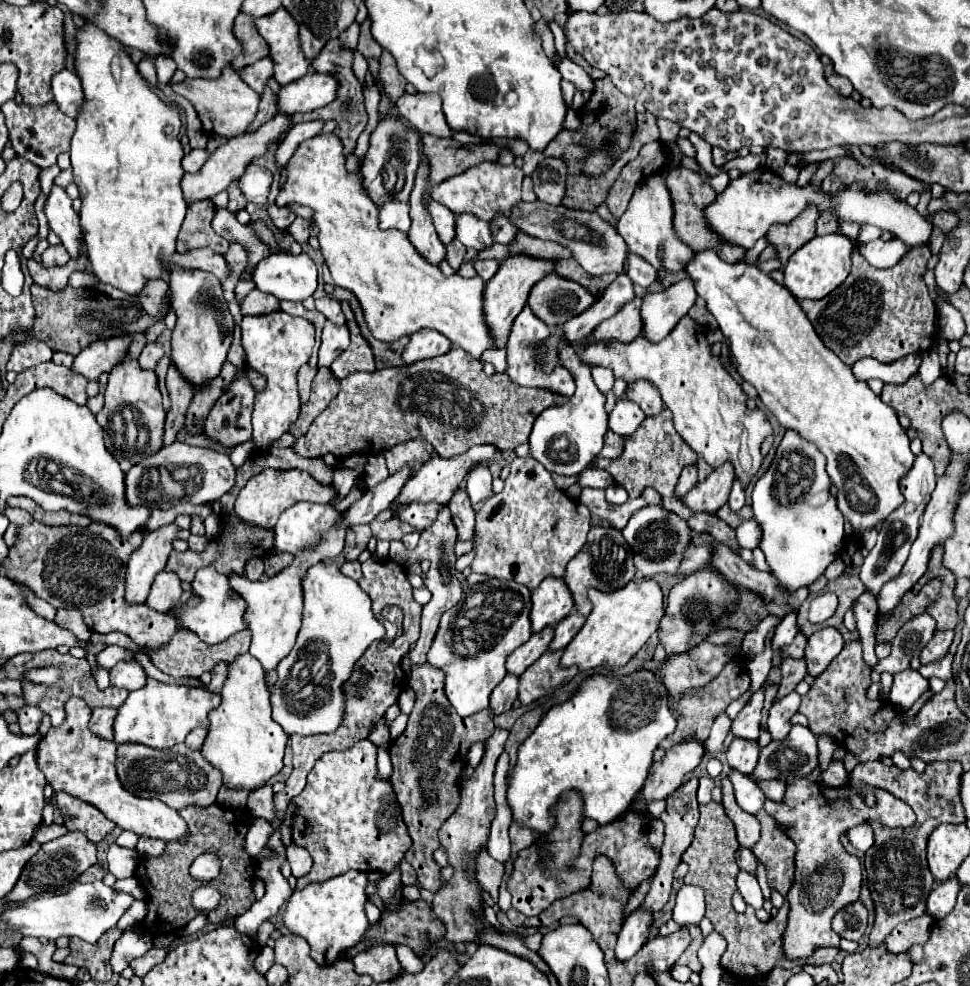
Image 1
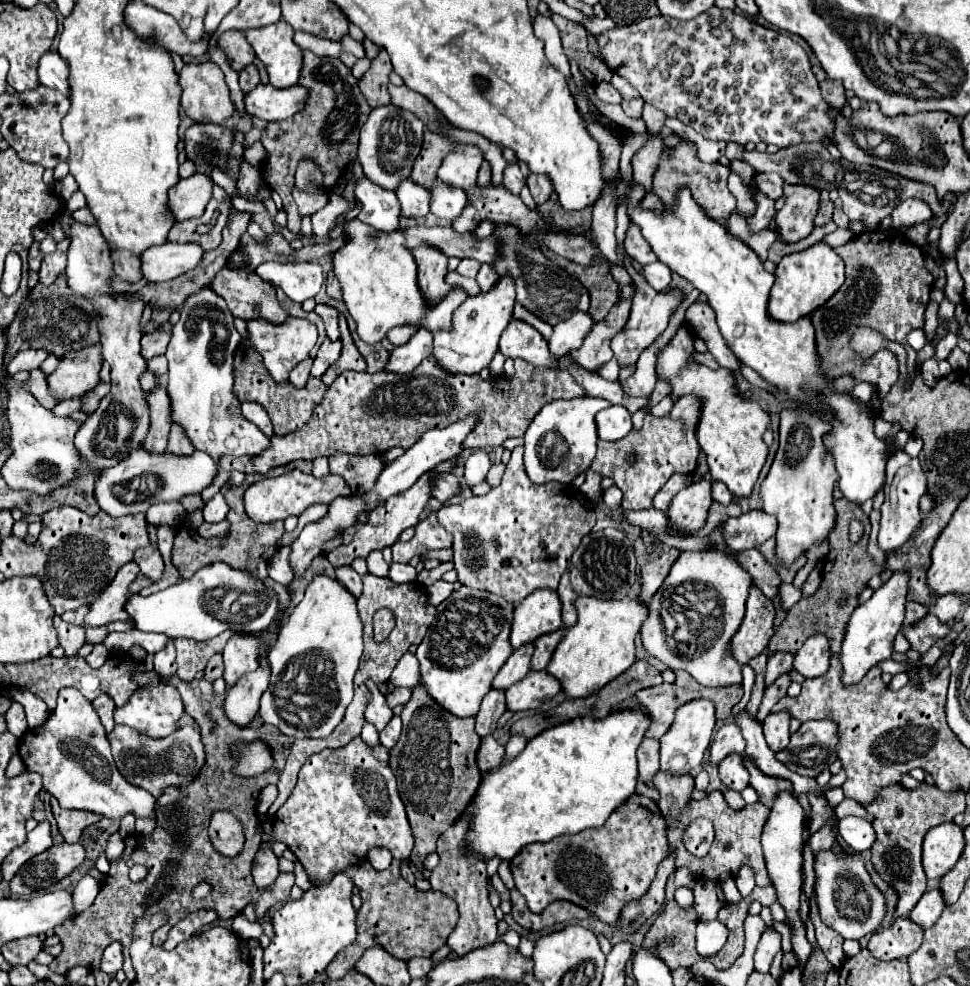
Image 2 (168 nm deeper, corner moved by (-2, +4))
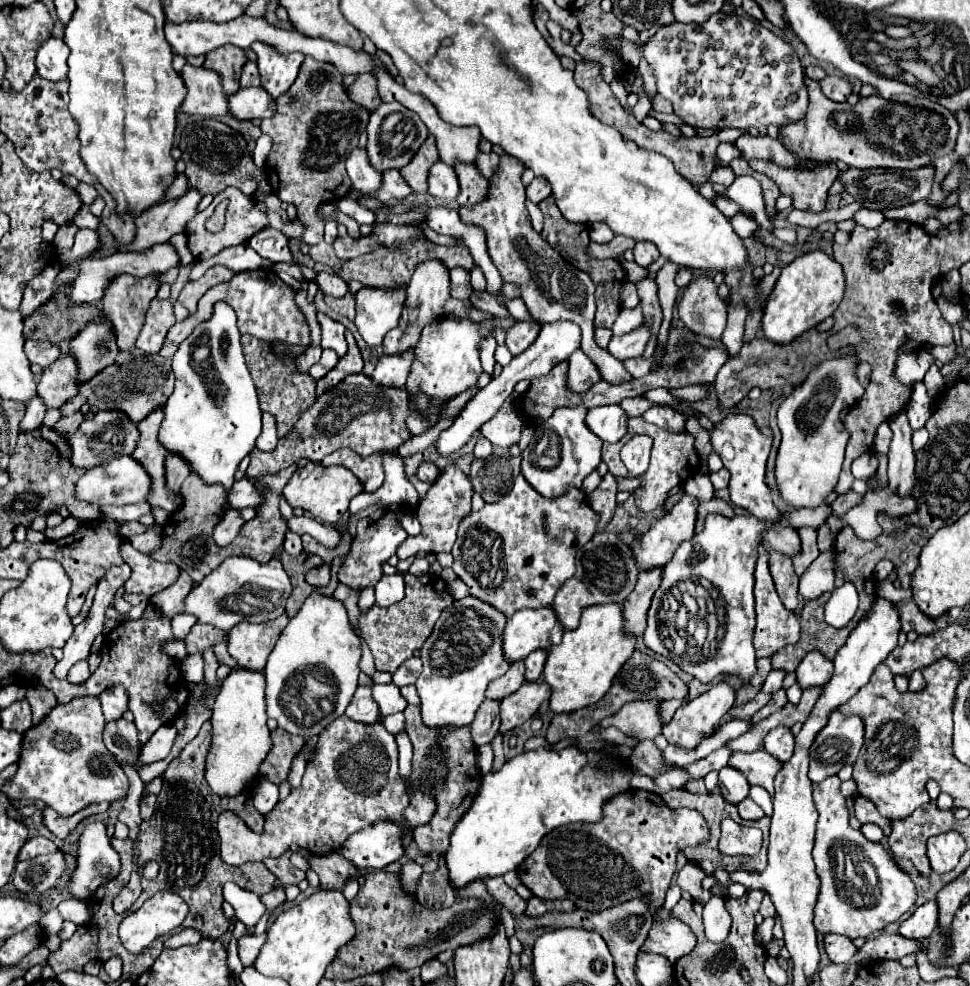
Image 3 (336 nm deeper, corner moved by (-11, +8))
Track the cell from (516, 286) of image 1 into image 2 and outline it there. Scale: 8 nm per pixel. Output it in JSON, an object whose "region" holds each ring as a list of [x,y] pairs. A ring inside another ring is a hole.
{"region":[[[504,275],[496,281],[496,285],[486,291],[478,293],[476,297],[468,297],[458,311],[454,311],[454,331],[432,331],[434,335],[434,349],[432,357],[454,373],[480,373],[484,367],[490,365],[492,357],[498,353],[498,341],[506,325],[514,317],[516,305],[516,287],[514,277]]]}

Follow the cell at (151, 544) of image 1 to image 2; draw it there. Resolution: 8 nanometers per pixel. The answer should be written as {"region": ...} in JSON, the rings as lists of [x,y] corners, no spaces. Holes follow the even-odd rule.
{"region":[[[134,559],[128,561],[118,571],[110,587],[106,587],[106,591],[102,591],[102,595],[90,605],[90,613],[84,619],[84,627],[104,625],[116,619],[128,619],[130,615],[126,613],[124,607],[126,607],[126,601],[130,599],[130,585],[136,581],[138,575],[140,575],[138,563]]]}

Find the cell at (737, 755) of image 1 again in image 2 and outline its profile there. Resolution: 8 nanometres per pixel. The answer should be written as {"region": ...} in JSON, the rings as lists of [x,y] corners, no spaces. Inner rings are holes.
{"region":[[[730,753],[726,759],[720,761],[718,765],[718,773],[720,779],[726,787],[742,791],[744,787],[748,787],[748,769],[744,765],[744,755],[740,753]]]}

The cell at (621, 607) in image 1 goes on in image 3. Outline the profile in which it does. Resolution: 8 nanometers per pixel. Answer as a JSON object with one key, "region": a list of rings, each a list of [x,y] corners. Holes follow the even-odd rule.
{"region":[[[621,605],[587,607],[581,615],[581,625],[575,631],[565,631],[563,641],[547,651],[543,681],[551,687],[551,713],[573,713],[575,709],[597,703],[607,693],[607,687],[611,687],[611,679],[631,657],[633,649],[635,637],[623,633]]]}

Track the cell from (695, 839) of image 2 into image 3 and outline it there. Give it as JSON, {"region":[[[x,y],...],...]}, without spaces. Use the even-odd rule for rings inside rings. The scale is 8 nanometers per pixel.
{"region":[[[631,789],[629,793],[619,793],[611,797],[603,805],[603,821],[599,823],[571,823],[563,825],[551,833],[547,833],[539,847],[519,865],[517,875],[521,883],[539,899],[571,899],[579,909],[585,911],[601,911],[611,905],[619,905],[631,899],[649,899],[649,913],[653,917],[653,925],[640,950],[645,953],[657,953],[667,957],[671,965],[693,951],[697,939],[687,925],[683,925],[677,917],[669,915],[669,919],[659,919],[657,911],[663,907],[665,891],[669,889],[671,877],[675,873],[675,857],[683,847],[695,847],[709,839],[707,823],[701,819],[697,811],[691,809],[669,809],[663,799],[649,791]]]}

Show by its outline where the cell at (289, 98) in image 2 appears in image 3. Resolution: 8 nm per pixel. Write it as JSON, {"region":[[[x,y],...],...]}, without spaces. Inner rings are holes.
{"region":[[[261,87],[239,89],[235,95],[227,99],[227,103],[229,103],[229,113],[241,121],[265,119],[267,115],[275,113],[275,101],[267,97],[267,91],[263,91]]]}

